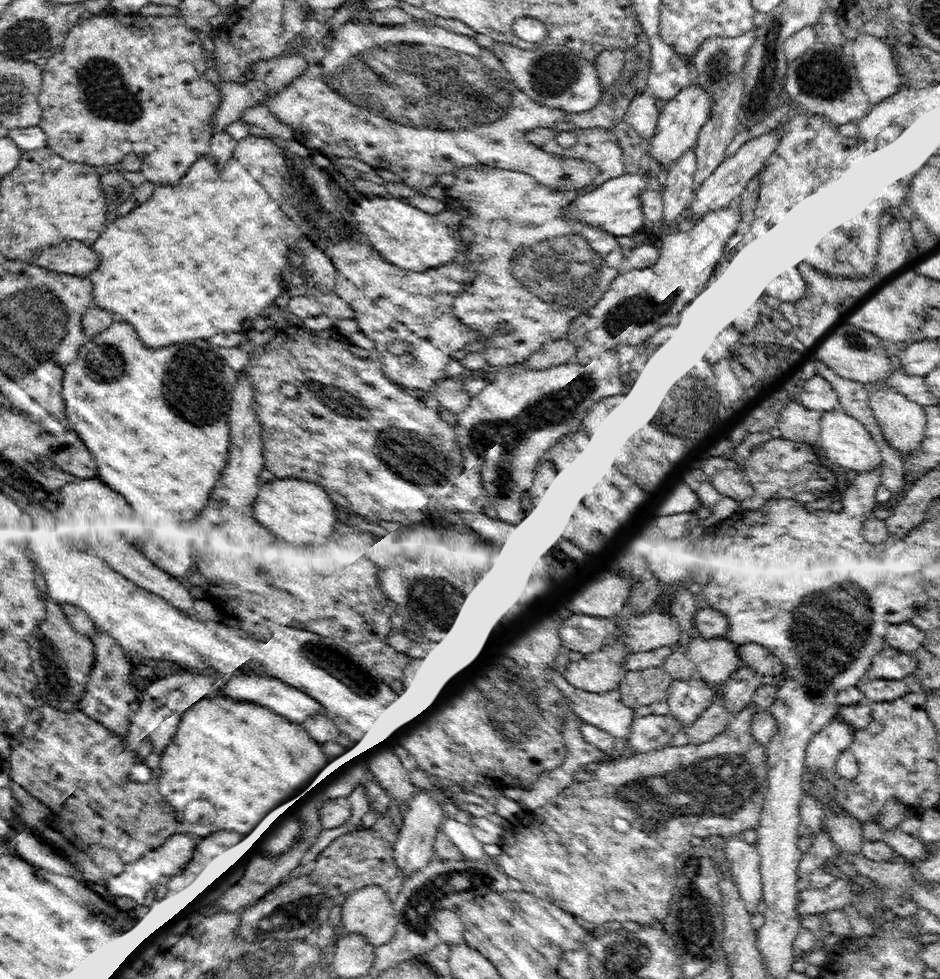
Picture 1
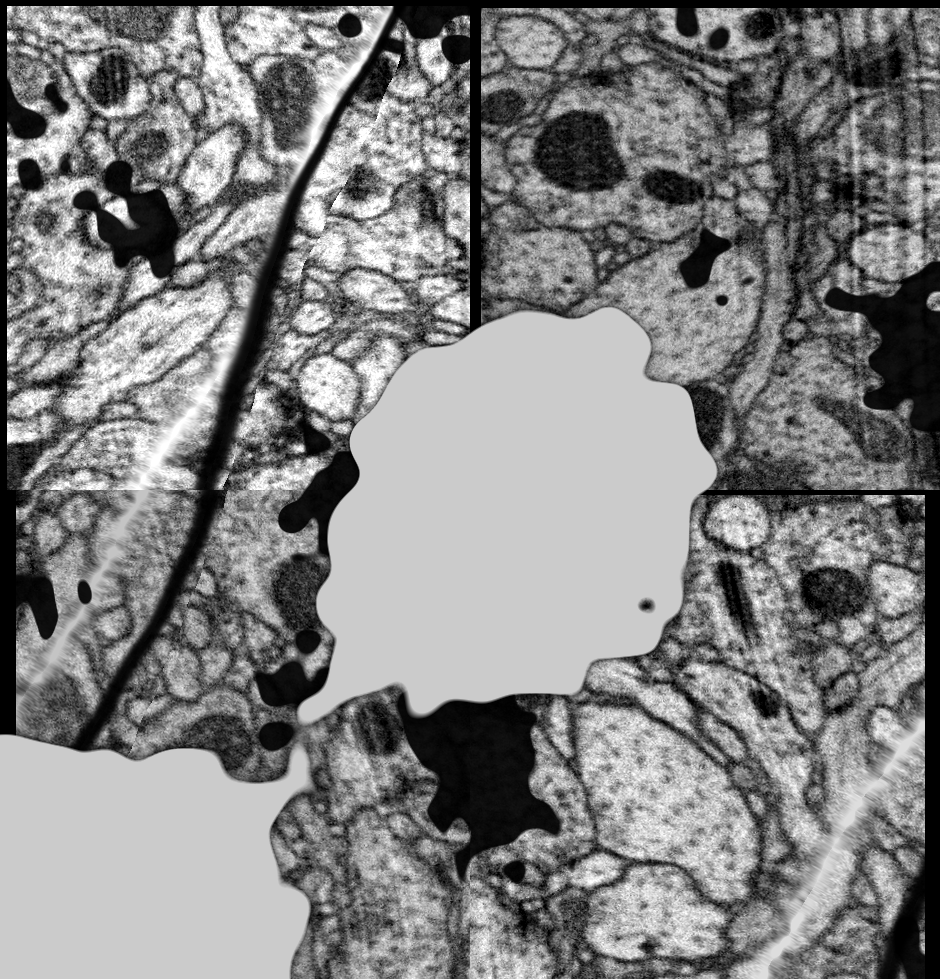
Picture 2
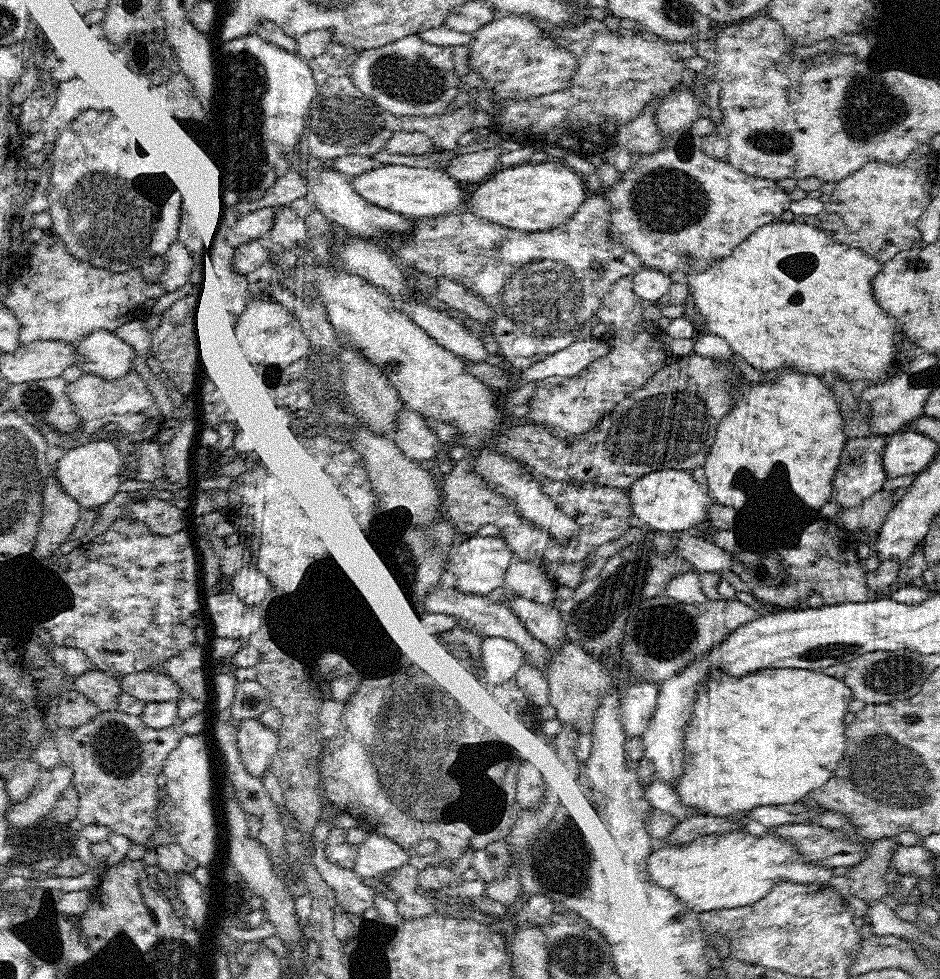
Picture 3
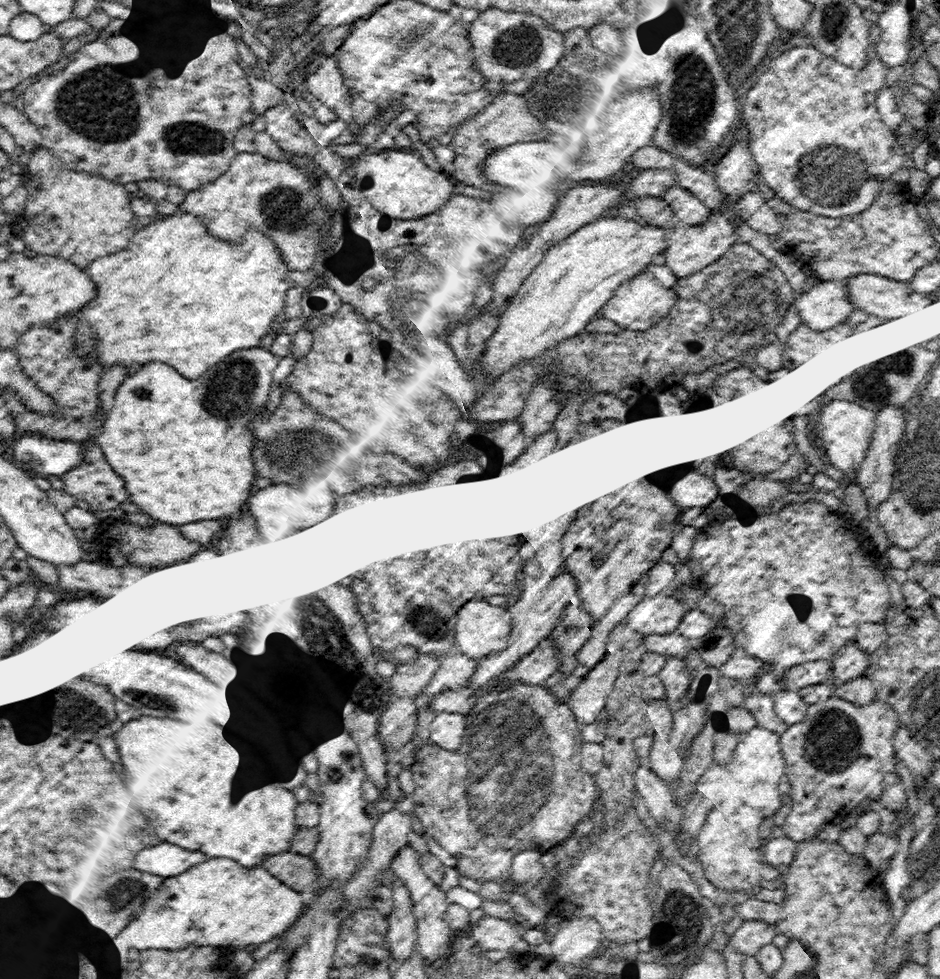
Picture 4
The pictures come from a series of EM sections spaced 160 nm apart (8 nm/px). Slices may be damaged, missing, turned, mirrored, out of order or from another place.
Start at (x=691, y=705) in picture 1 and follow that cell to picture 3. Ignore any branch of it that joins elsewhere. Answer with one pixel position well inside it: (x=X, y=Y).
(x=257, y=746)

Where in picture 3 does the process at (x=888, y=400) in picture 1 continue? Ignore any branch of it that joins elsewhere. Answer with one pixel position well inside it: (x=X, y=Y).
(x=59, y=512)

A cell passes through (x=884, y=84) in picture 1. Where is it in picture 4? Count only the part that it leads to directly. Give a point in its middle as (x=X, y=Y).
(x=893, y=47)

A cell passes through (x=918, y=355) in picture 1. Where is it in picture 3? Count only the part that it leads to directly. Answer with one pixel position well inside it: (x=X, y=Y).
(x=0, y=327)

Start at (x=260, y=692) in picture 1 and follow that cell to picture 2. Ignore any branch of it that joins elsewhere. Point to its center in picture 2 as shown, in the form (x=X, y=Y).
(x=726, y=739)

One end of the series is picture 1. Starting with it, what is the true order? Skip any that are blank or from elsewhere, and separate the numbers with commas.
1, 2, 4, 3

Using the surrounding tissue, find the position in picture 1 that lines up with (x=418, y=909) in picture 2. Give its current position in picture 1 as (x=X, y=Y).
(x=897, y=939)

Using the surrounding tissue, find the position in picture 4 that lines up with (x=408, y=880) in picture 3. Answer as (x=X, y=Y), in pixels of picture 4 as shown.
(x=507, y=899)

